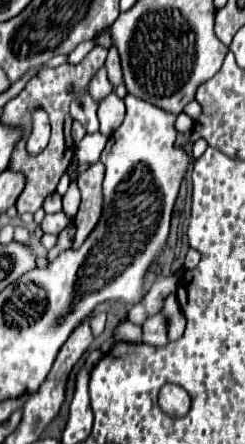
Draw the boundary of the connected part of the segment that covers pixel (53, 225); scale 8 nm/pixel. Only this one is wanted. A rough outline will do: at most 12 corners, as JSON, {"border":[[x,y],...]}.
{"border":[[64,212],[46,214],[42,230],[60,234],[68,224]]}

